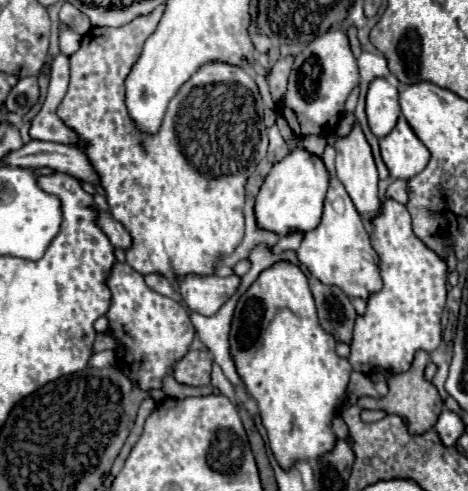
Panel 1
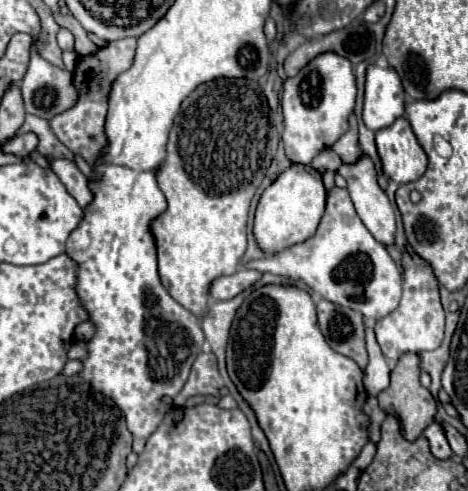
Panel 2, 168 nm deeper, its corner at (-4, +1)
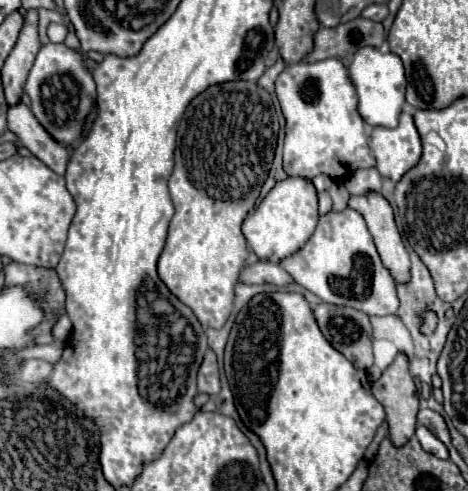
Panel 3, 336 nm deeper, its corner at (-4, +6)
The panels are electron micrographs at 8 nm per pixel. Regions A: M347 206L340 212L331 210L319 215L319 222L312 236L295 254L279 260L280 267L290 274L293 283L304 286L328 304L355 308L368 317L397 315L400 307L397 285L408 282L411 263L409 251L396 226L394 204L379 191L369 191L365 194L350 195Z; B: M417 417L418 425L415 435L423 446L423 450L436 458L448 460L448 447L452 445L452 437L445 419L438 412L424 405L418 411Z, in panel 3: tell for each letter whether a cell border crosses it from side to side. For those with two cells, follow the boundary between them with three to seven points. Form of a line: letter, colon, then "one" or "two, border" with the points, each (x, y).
A: two, border (348, 207), (354, 209), (363, 218), (381, 262), (391, 273), (397, 284)
B: two, border (418, 424), (425, 425), (447, 447)

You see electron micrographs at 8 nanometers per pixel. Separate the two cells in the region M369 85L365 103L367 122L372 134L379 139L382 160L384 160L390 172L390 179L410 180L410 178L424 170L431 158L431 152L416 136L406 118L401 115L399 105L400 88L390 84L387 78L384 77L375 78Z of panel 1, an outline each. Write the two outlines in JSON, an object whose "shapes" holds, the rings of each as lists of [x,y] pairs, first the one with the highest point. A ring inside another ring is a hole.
{"shapes":[[[[384,77],[375,78],[369,85],[365,113],[372,134],[381,139],[392,132],[393,128],[396,127],[398,117],[401,115],[400,88],[390,84]]],[[[403,115],[398,117],[392,132],[379,139],[379,148],[390,172],[390,179],[410,180],[424,170],[431,158],[431,152]]]]}

